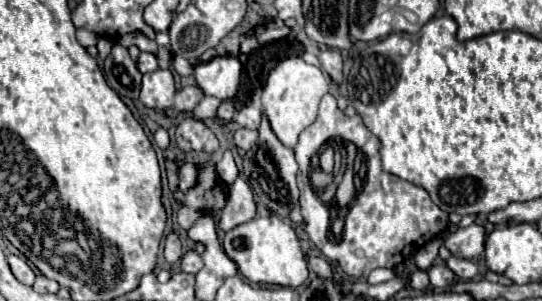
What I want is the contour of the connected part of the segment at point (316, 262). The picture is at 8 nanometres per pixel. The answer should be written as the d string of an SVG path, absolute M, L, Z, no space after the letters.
M309 256L309 258L307 258L307 264L309 264L309 268L311 268L319 278L327 278L327 280L333 280L335 284L339 284L339 282L335 280L335 276L333 276L331 264L329 264L323 256Z

